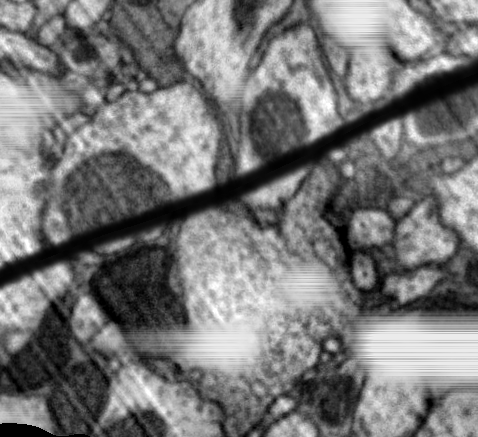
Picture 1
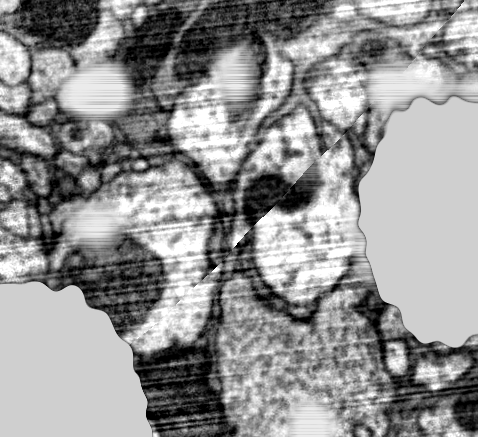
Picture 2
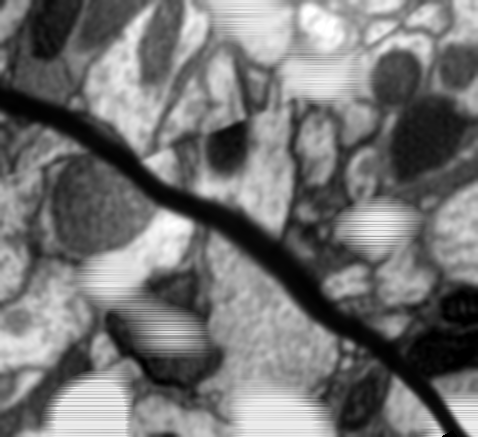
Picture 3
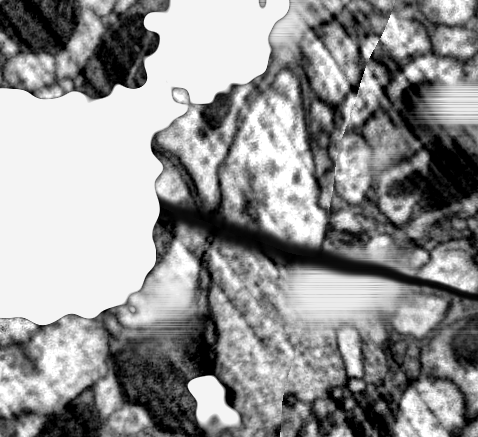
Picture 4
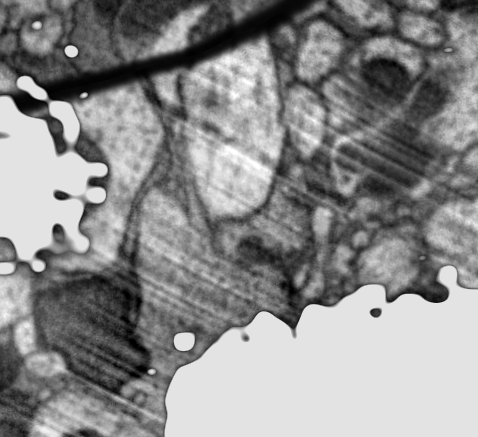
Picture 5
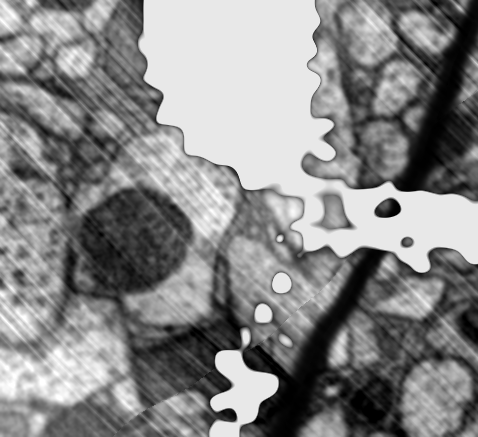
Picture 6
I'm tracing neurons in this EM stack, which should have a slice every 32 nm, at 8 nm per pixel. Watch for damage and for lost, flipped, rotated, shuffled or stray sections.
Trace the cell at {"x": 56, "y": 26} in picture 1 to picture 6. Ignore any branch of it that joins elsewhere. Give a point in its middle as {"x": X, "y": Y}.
{"x": 44, "y": 72}

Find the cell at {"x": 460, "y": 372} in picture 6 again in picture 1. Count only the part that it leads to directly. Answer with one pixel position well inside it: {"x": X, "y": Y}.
{"x": 395, "y": 399}

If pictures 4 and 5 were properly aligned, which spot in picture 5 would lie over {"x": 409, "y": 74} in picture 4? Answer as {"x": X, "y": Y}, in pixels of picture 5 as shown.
{"x": 367, "y": 47}

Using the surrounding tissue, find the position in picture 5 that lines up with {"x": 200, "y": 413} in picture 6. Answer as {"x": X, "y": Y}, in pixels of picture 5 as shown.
{"x": 59, "y": 376}

